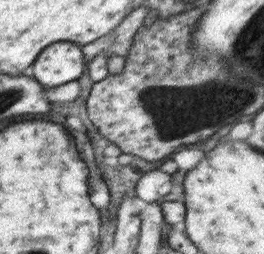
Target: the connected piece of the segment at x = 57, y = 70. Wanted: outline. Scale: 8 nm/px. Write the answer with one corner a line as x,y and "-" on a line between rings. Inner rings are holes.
59,41
41,51
33,63
33,77
47,85
59,87
73,79
79,79
83,73
84,55
76,43

